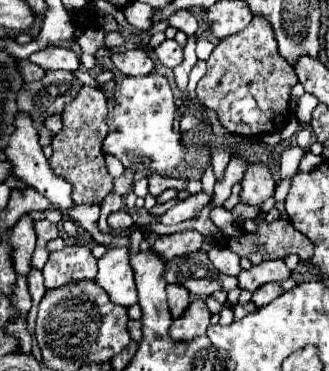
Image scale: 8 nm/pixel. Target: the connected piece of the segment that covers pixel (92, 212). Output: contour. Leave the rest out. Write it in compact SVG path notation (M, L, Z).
M72 206L70 210L62 212L66 214L72 222L80 224L84 230L90 232L90 236L98 242L98 244L110 244L112 236L110 234L100 234L98 230L98 214L100 214L100 206Z

